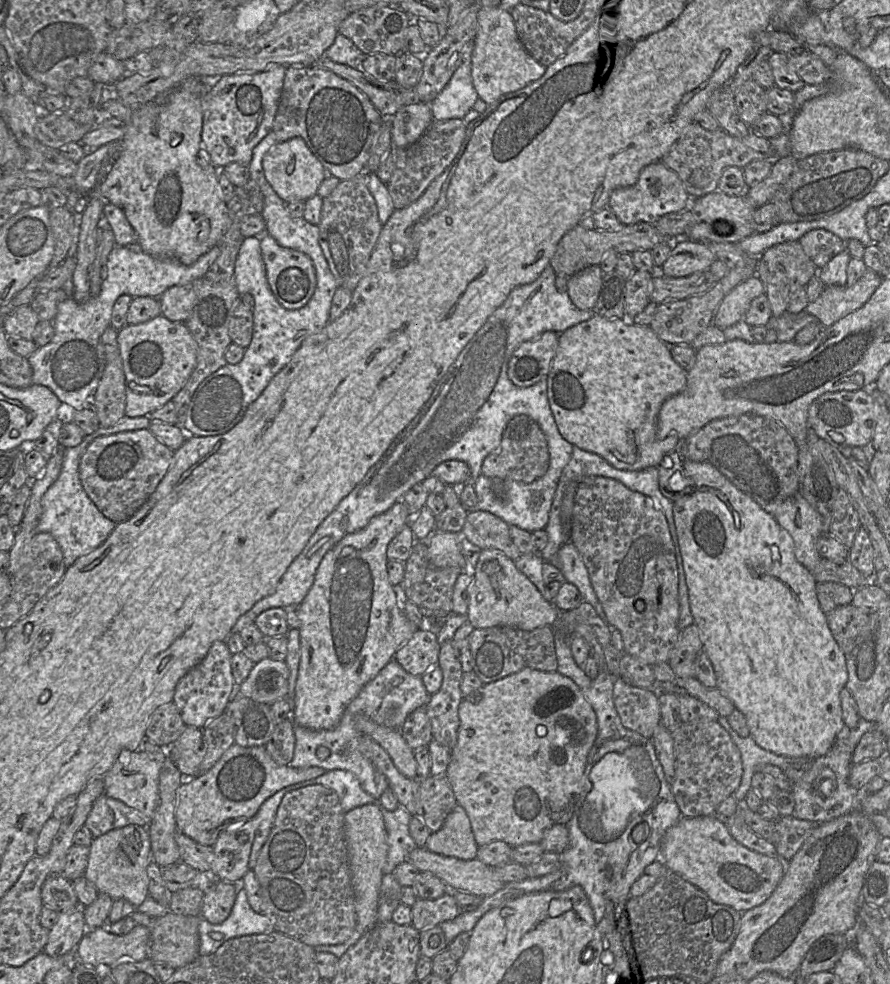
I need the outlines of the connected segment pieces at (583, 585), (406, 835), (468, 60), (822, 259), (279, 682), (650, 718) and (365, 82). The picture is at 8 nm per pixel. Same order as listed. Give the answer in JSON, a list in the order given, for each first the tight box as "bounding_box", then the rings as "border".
[{"bounding_box":[557,543,606,621],"border":[[[565,543],[558,551],[557,568],[561,571],[566,582],[577,587],[583,601],[589,603],[599,617],[606,621],[605,612],[593,590],[588,571],[573,543]]]},{"bounding_box":[380,806,417,874],"border":[[[380,806],[386,831],[388,853],[383,867],[383,874],[393,874],[395,868],[408,861],[409,853],[417,847],[409,832],[412,815],[402,806],[388,811]]]},{"bounding_box":[430,41,478,121],"border":[[[473,41],[465,45],[460,65],[445,88],[430,103],[435,121],[463,119],[478,99],[471,76],[473,49]]]},{"bounding_box":[798,229,846,270],"border":[[[824,229],[811,230],[798,241],[817,270],[823,268],[834,256],[846,249],[846,242]]]},{"bounding_box":[237,658,289,705],"border":[[[264,658],[254,664],[237,692],[255,702],[271,705],[288,695],[289,668],[285,661]]]},{"bounding_box":[613,676,661,738],"border":[[[621,676],[613,683],[613,699],[624,727],[652,738],[661,723],[659,694],[653,689],[644,689],[627,684]]]},{"bounding_box":[316,57,420,118],"border":[[[322,57],[316,64],[346,79],[367,95],[385,118],[391,118],[402,107],[420,102],[414,88],[405,88],[395,80],[379,81],[363,71]]]}]

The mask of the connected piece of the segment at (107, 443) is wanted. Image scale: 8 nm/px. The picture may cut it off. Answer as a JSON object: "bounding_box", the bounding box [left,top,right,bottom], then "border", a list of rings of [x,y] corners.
{"bounding_box":[81,429,173,523],"border":[[[149,429],[100,436],[89,444],[81,457],[81,484],[105,517],[121,523],[132,517],[156,490],[171,465],[173,453]]]}

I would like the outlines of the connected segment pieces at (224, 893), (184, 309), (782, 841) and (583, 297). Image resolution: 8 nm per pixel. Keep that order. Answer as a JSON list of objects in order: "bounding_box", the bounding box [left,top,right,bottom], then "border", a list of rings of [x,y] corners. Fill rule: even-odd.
[{"bounding_box":[201,881,236,924],"border":[[[226,881],[215,882],[204,892],[201,917],[211,924],[221,924],[228,918],[236,896],[236,884]]]},{"bounding_box":[158,284,195,322],"border":[[[192,284],[172,286],[158,298],[161,314],[170,321],[183,322],[189,318],[195,303]]]},{"bounding_box":[775,817,819,861],"border":[[[780,817],[775,821],[779,840],[775,844],[776,853],[782,861],[790,861],[800,850],[804,841],[819,823],[790,817]]]},{"bounding_box":[565,265,603,310],"border":[[[593,265],[568,277],[565,291],[575,307],[592,310],[599,295],[603,273],[598,265]]]}]

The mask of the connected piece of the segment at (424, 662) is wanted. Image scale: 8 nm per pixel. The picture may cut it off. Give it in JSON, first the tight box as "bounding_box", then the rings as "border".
{"bounding_box":[394,629,441,676],"border":[[[418,629],[395,653],[394,658],[411,675],[422,676],[437,666],[441,644],[437,633]]]}

